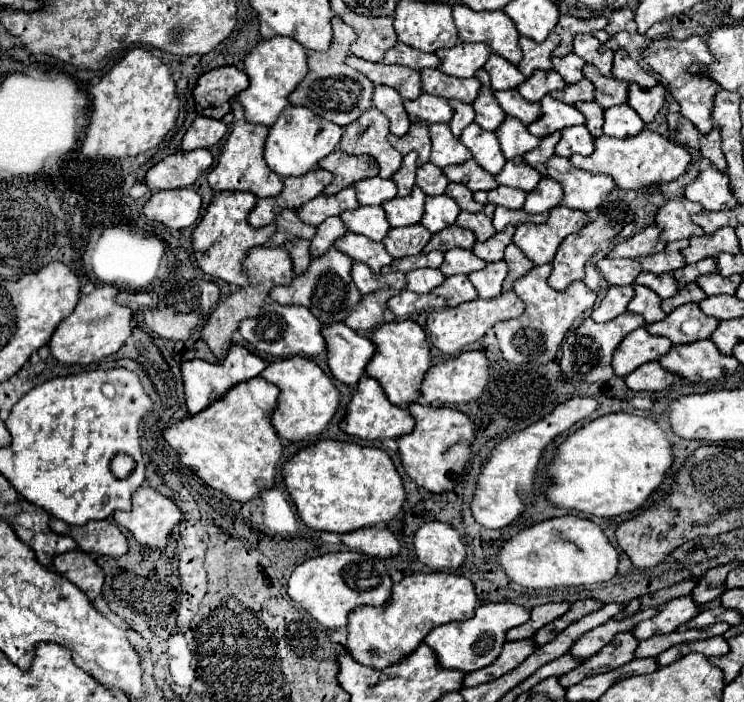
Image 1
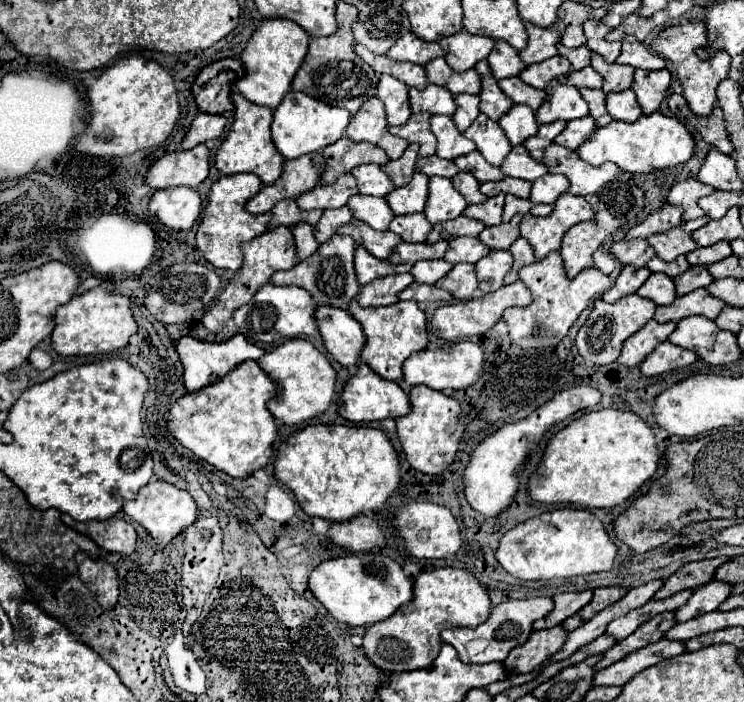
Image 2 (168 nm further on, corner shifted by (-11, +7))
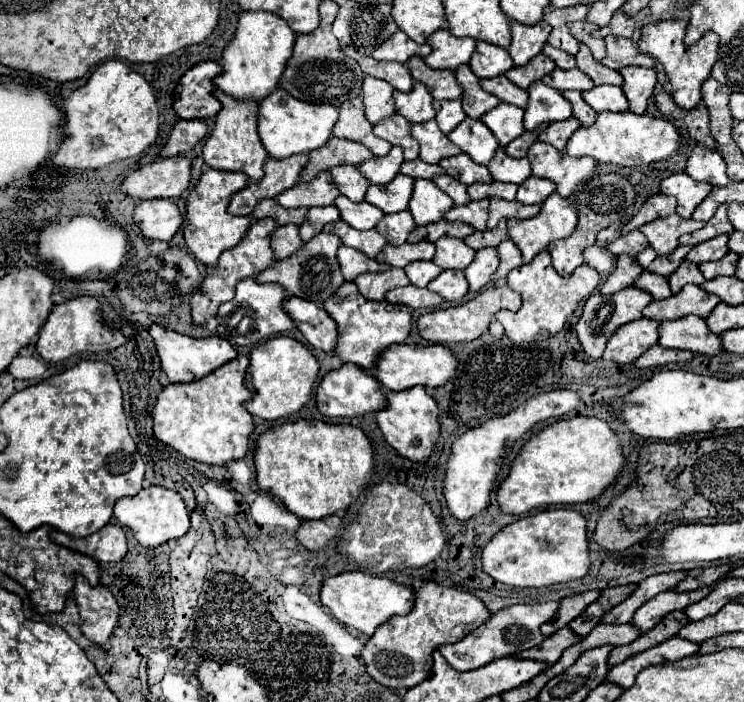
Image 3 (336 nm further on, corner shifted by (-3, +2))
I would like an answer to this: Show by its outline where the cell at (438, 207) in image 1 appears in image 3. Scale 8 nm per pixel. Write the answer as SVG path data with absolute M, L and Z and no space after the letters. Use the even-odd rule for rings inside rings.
M415 179L409 211L413 213L417 225L427 225L443 219L443 213L447 213L451 207L453 201L449 195L439 191L431 179Z

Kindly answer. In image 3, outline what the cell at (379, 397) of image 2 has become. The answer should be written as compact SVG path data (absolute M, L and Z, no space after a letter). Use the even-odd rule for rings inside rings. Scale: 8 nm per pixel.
M345 363L335 371L329 371L319 387L317 387L317 409L325 417L355 417L355 415L365 415L365 413L375 413L381 411L387 405L385 393L381 391L381 385L375 377L371 377L367 371L363 371L357 365Z

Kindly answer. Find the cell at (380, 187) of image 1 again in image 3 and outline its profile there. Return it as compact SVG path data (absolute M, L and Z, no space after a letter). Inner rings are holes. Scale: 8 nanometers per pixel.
M351 165L333 167L329 173L333 177L333 183L339 187L341 195L349 197L351 201L361 201L365 197L369 181L363 179L363 175L357 171L357 167L351 167Z

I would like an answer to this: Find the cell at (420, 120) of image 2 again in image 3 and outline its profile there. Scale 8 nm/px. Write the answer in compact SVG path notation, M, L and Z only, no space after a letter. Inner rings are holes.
M393 113L391 117L379 121L379 123L373 127L373 133L375 133L377 137L389 141L391 145L403 147L405 161L413 161L413 159L417 159L417 155L419 155L419 143L415 143L415 139L411 137L409 127L411 127L411 123L409 123L405 117Z

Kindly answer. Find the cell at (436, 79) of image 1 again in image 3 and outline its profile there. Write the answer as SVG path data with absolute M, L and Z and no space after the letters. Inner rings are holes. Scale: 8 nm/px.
M417 55L407 61L407 67L409 67L413 79L421 81L429 89L433 99L459 99L461 97L463 89L457 83L453 71L449 71L449 69L435 71L425 65L423 57L417 57Z

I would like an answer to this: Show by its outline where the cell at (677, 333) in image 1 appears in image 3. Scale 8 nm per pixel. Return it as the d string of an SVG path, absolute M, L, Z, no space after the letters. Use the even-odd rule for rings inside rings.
M685 285L677 295L671 295L661 301L653 299L643 309L643 317L667 321L667 319L679 319L685 315L699 315L705 319L719 301L721 299L717 295L711 295L697 285Z

